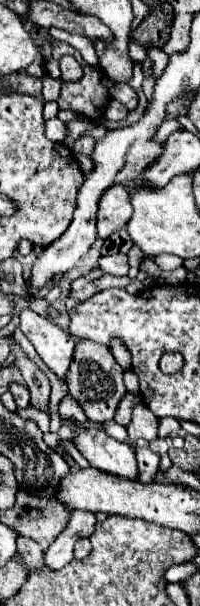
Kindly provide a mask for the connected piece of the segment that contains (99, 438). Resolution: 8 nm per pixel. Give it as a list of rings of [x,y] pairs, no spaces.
[[[71,419],[59,429],[57,435],[61,439],[71,439],[91,467],[115,477],[123,477],[123,479],[139,477],[133,445],[115,441],[103,431],[73,429]]]

